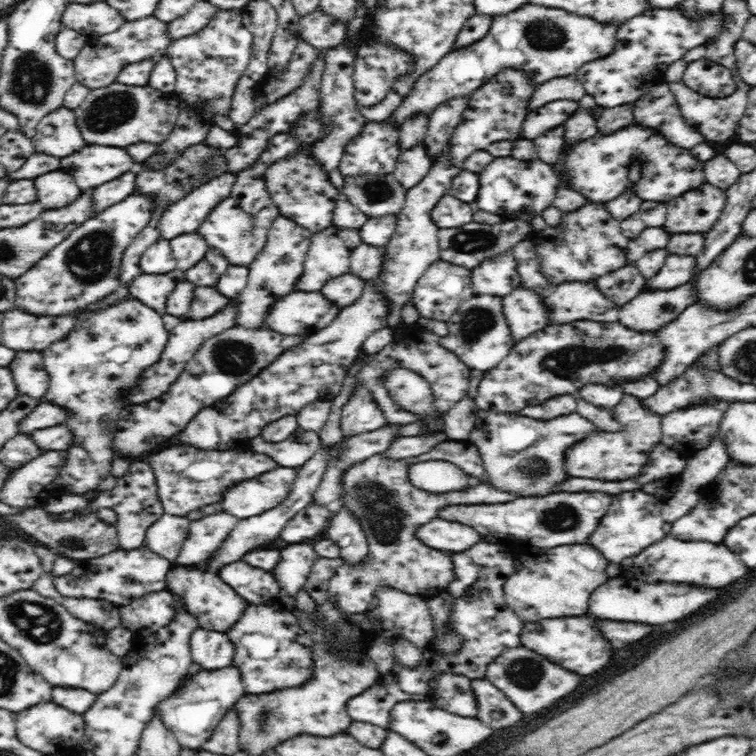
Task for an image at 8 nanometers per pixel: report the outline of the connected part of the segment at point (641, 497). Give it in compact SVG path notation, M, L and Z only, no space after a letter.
M640 490L622 492L614 496L608 514L602 518L602 522L592 532L588 542L609 562L622 562L625 558L640 554L640 550L644 550L646 546L666 536L660 508L662 504L646 492L640 492Z

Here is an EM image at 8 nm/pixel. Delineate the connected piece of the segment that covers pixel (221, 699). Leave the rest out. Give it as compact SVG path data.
M232 666L198 671L156 705L155 719L172 731L183 748L200 750L216 731L222 717L245 695L241 674Z

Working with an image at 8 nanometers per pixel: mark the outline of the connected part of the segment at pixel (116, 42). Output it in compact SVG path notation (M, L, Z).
M154 15L140 20L126 21L115 32L102 37L89 38L88 43L73 58L76 81L91 89L102 88L116 81L119 72L135 62L159 59L167 54L172 42L170 27Z

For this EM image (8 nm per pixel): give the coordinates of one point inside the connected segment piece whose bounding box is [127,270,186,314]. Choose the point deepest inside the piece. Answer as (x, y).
(152, 289)

